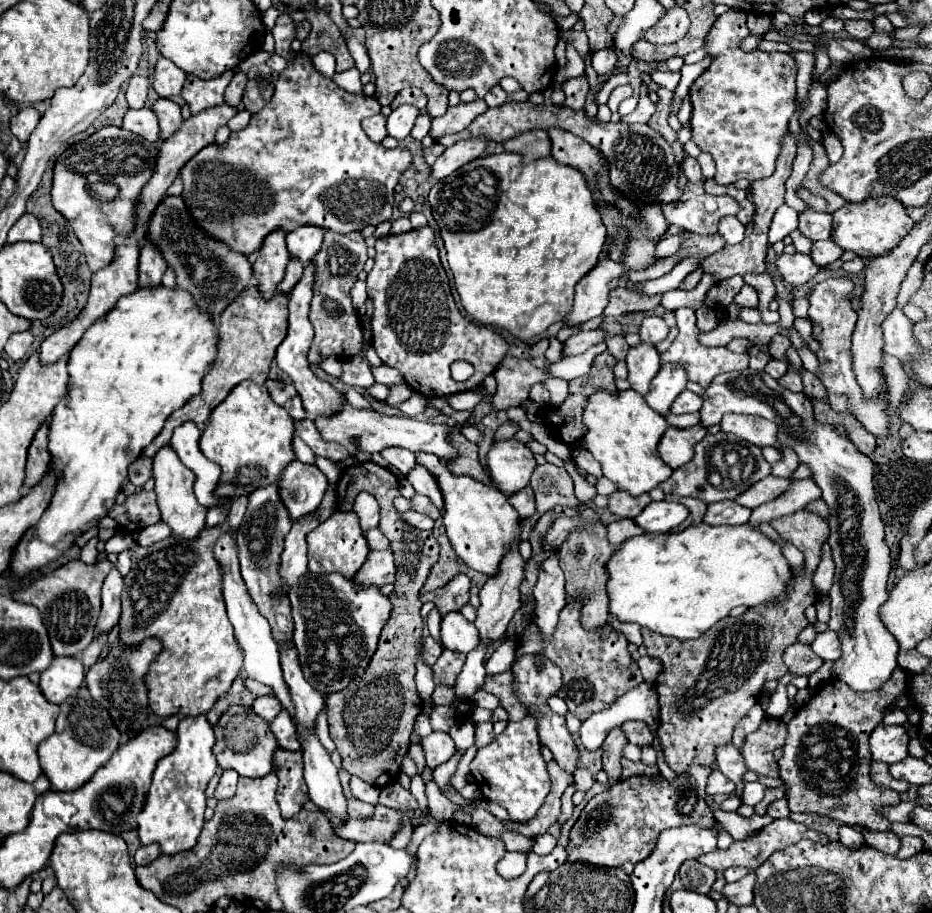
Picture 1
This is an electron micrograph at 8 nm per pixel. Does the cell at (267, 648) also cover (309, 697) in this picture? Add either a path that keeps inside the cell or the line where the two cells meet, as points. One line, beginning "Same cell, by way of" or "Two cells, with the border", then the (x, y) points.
Two cells, with the border (279, 645), (283, 676), (285, 682), (289, 685), (293, 704), (295, 704), (296, 708), (296, 714), (293, 717)

